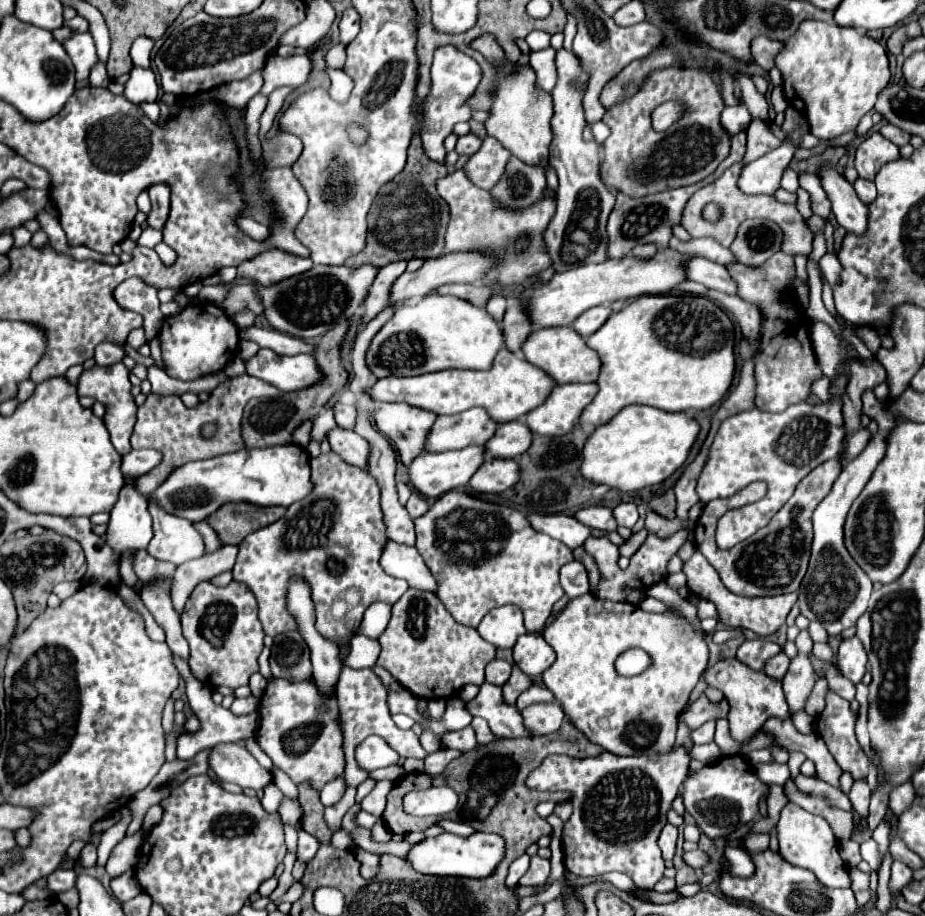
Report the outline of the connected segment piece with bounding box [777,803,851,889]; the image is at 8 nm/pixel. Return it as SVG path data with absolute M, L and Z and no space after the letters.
M787 803L780 812L779 821L777 823L777 838L779 844L779 852L791 865L809 869L815 873L815 877L819 879L819 883L833 887L833 889L845 889L851 887L851 877L845 869L845 863L839 857L839 845L837 839L829 827L829 823L819 817L819 815L811 815L803 809L799 809L797 805Z

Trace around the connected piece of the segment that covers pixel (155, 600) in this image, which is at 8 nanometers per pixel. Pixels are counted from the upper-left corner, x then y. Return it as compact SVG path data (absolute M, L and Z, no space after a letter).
M145 585L141 589L141 601L149 609L149 613L155 617L155 621L165 629L167 633L167 645L173 653L179 653L181 657L189 659L189 645L181 633L179 613L173 607L169 589L163 585Z

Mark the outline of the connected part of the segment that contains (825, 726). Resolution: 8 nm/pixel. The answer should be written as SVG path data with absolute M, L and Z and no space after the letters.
M835 693L827 695L827 707L817 719L817 733L825 741L829 753L841 767L841 771L851 773L853 779L865 779L869 773L869 759L863 753L855 737L855 713L849 701Z

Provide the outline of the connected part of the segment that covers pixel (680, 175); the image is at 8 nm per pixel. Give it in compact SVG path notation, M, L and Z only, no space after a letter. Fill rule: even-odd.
M671 67L651 73L647 85L643 85L631 101L623 101L623 105L607 109L603 117L603 123L611 129L611 135L603 143L601 151L603 181L611 191L623 189L623 193L631 193L631 197L661 193L663 189L703 181L717 169L731 149L731 135L719 121L723 109L723 97L707 67ZM669 99L681 99L689 105L689 109L669 131L655 133L651 127L651 111Z

